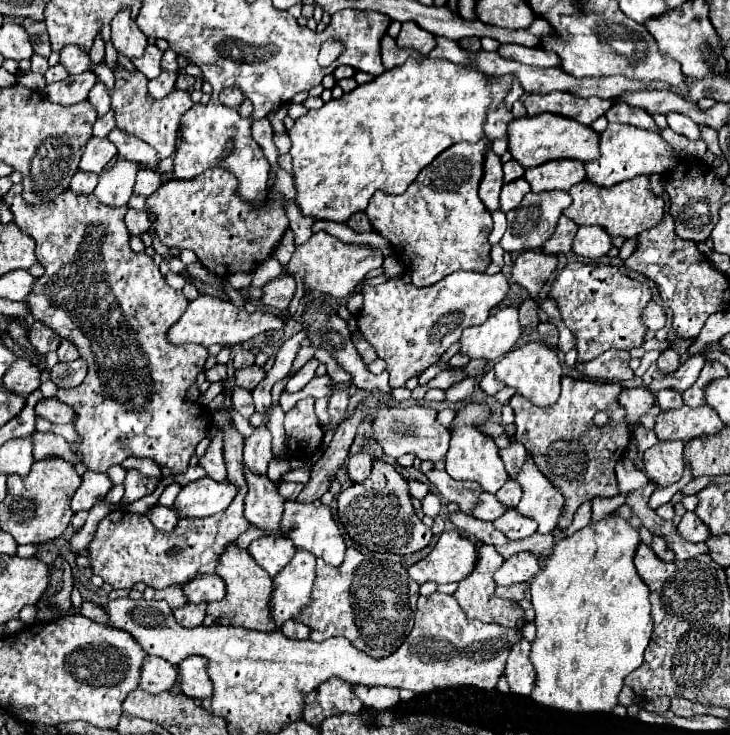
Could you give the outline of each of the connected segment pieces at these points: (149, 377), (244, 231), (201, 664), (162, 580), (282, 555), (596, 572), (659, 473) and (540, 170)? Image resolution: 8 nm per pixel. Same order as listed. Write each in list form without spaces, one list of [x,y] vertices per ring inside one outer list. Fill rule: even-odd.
[[[12,185],[4,201],[20,229],[36,241],[36,257],[46,269],[28,299],[34,319],[46,323],[62,339],[72,341],[88,363],[86,379],[76,389],[58,389],[56,395],[76,413],[74,427],[80,443],[74,453],[82,455],[82,463],[96,473],[106,473],[108,467],[122,463],[130,455],[152,459],[160,467],[168,467],[172,475],[184,473],[196,445],[208,437],[210,427],[204,409],[184,401],[188,387],[196,383],[196,375],[208,359],[208,351],[204,347],[174,347],[166,343],[166,331],[182,317],[188,299],[166,283],[152,257],[130,249],[130,233],[124,225],[128,207],[106,207],[98,203],[96,195],[74,195],[72,191],[64,191],[44,205],[26,205],[22,185]],[[120,439],[128,439],[128,447],[122,447]]]
[[[222,167],[206,169],[202,175],[182,181],[182,179],[170,179],[160,185],[154,197],[148,197],[148,209],[156,211],[156,233],[160,241],[166,247],[176,249],[190,249],[198,255],[198,261],[214,275],[228,277],[232,273],[252,273],[260,263],[264,263],[268,257],[272,257],[274,247],[284,237],[284,231],[288,229],[288,219],[284,215],[284,209],[280,203],[262,203],[262,207],[250,207],[246,201],[238,199],[236,195],[236,179]]]
[[[186,657],[180,663],[182,673],[182,693],[188,697],[212,697],[214,685],[208,675],[208,659],[204,657]]]
[[[232,423],[224,425],[222,431],[228,481],[238,487],[238,493],[228,509],[204,519],[180,519],[172,531],[158,531],[146,515],[112,511],[100,521],[98,531],[88,547],[94,575],[100,575],[114,589],[132,589],[132,585],[138,581],[144,581],[154,589],[166,589],[170,585],[184,585],[196,575],[216,573],[220,555],[250,527],[244,517],[244,499],[248,493],[242,455],[244,437],[234,429]]]
[[[266,535],[252,541],[248,547],[248,553],[256,561],[256,565],[260,565],[264,571],[268,571],[274,577],[292,561],[296,547],[290,539]]]
[[[606,517],[556,543],[544,569],[532,579],[530,593],[538,631],[530,649],[530,661],[536,669],[536,683],[530,697],[538,705],[568,713],[612,713],[618,705],[624,677],[642,665],[644,649],[652,635],[648,585],[632,563],[638,543],[638,529],[630,527],[624,519]]]
[[[658,441],[654,447],[646,449],[642,455],[644,471],[658,487],[680,481],[684,473],[684,443],[682,441]]]
[[[558,159],[542,163],[538,167],[528,167],[524,177],[532,185],[532,191],[568,191],[572,185],[584,181],[586,169],[580,161]]]

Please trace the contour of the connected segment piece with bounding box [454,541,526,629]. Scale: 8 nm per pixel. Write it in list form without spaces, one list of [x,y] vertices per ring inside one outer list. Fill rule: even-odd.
[[[482,541],[476,543],[476,551],[478,551],[478,561],[474,565],[474,571],[458,583],[458,589],[454,593],[456,601],[460,603],[460,607],[464,609],[468,619],[478,619],[482,623],[498,623],[502,627],[512,627],[512,629],[522,629],[526,623],[524,621],[524,609],[516,601],[498,599],[494,593],[496,583],[494,583],[492,575],[502,567],[502,563],[504,563],[502,555],[498,551],[494,551],[494,545],[486,545]]]

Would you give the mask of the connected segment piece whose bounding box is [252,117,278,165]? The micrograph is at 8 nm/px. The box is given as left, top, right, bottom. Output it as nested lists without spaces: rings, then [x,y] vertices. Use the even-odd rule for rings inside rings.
[[[266,117],[252,123],[252,137],[262,147],[266,159],[272,165],[278,165],[278,149],[274,145],[274,131],[272,131],[272,125],[270,125],[270,121]]]

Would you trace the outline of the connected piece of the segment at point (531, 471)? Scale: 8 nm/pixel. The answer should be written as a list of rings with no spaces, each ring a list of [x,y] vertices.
[[[530,457],[520,469],[516,481],[522,485],[522,499],[516,509],[538,523],[538,533],[552,533],[562,515],[562,493],[538,471]]]

